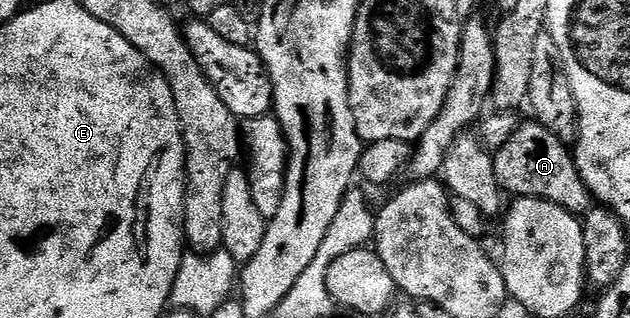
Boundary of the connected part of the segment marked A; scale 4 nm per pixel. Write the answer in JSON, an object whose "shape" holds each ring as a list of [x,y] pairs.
{"shape":[[[529,120],[529,123],[518,125],[513,134],[504,139],[501,151],[496,151],[493,159],[493,167],[497,173],[497,182],[501,185],[502,191],[513,193],[513,196],[527,198],[543,198],[548,202],[555,202],[563,209],[571,213],[584,216],[589,213],[594,205],[595,199],[587,188],[583,176],[577,167],[577,159],[574,151],[564,146],[562,135],[551,132],[547,127],[542,126],[536,120]]]}

